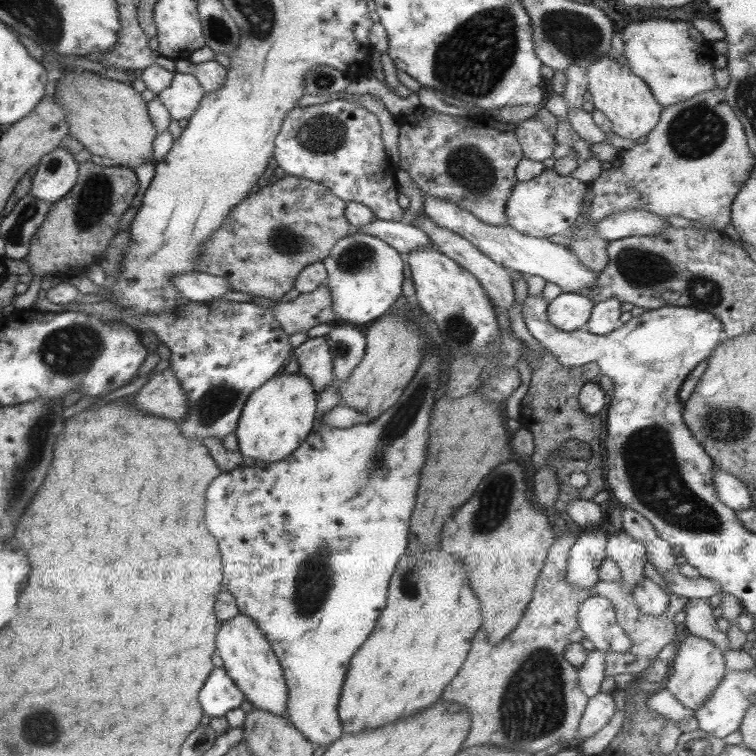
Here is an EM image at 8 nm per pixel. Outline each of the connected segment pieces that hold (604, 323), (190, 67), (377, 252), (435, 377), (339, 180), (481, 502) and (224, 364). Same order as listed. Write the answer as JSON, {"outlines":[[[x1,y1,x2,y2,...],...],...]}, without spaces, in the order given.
{"outlines":[[[617,297,594,303,584,329,594,335,606,335,619,328,622,325,619,321,621,303]],[[188,59,174,61,174,70,178,73,193,74,205,95,221,88,225,83,225,67,215,59,193,64]],[[350,233,337,240,329,254,321,260,327,273,325,286,329,288,329,294,331,294,331,308,337,318,335,322,361,326,361,324,373,322,385,313,401,295,404,261,403,256,394,248,374,236]],[[423,344,421,353,421,363,417,364,417,370,415,370,413,378,409,380,409,384,405,384,405,388,397,397,395,404,371,422,355,424,345,428,317,423,307,435,307,438,284,459,268,462,265,464,265,468,241,465,233,470,221,472,209,484,209,488,205,490,205,526,215,536,220,552,222,566,222,584,220,587,229,592,235,600,237,612,240,615,249,616,258,627,262,637,265,637,265,641,269,643,283,671,287,688,285,708,287,708,288,719,311,744,315,744,319,748,329,746,333,740,337,740,337,736,341,736,342,730,341,722,337,718,337,704,349,660,373,631,377,623,377,616,379,616,381,608,385,606,385,596,387,596,390,577,395,571,399,557,405,553,407,548,410,514,416,502,421,469,426,464,427,439,429,439,427,427,429,426,429,415,434,404,433,394,435,394,435,390,437,390,437,386,439,386,443,380,442,376,444,376,444,371,441,371,439,365,438,349]],[[344,99,287,112,275,137,272,157,285,175,325,186,337,198,371,209,375,219,400,222,403,209,397,203,396,170,383,151,377,118]],[[513,460,497,465,481,478,477,490,442,524,440,550,457,558,481,606,481,626,489,644,503,640,523,616,556,531,543,510,527,500,527,484]],[[220,298,205,303,189,301,186,305,177,305,171,311,161,311,156,315,137,314,131,309,111,305,109,301,100,301,87,308,105,321,129,325,139,333,153,332,159,342,167,346,171,353,170,369,187,396,187,415,178,426,179,432,189,440,221,439,234,432,239,414,250,392,273,378,289,355,289,350,292,350,289,346,289,335,279,328,271,310,249,301,234,302]]]}

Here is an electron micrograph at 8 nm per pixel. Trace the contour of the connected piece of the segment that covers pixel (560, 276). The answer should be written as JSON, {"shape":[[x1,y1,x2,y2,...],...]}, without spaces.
{"shape":[[423,196,421,211,433,225,461,236,481,254,488,256,493,262,508,270,517,270,525,275,541,276,545,282,557,285,561,292,565,293,587,294,595,290,597,274,587,270,581,262,577,262,567,246,552,243,547,240,547,237,539,238,521,234,507,225,497,227,481,223,466,210,433,196]]}

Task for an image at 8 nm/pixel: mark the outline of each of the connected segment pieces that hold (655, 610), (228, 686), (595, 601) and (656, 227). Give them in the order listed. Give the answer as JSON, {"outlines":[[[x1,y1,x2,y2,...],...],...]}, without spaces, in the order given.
{"outlines":[[[645,576,634,585,630,596,642,614,659,617,667,611,668,595]],[[213,667,199,690,199,705,211,719,225,716,228,710,237,708,244,700,223,667]],[[593,589,577,609,577,625,585,640,589,640,595,650,626,653,631,647,629,638,616,624,613,605]],[[641,209,617,212,594,224,597,234,609,243,630,236,652,236,664,230,666,226,671,225,660,216]]]}

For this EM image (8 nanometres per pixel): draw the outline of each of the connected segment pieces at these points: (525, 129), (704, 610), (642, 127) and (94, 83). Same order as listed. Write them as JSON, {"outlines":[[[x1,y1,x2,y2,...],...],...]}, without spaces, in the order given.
{"outlines":[[[529,118,517,126,512,126,513,134,522,151,522,158,533,162,541,162,551,157,557,144,547,127,539,120]],[[689,599,684,607,683,632,711,642,719,651,726,651,726,634,716,628,712,608,705,599]],[[607,54,597,56,585,70,587,91,594,109,601,112,613,126,613,134,627,140,637,140,657,125,662,107,653,99,647,85,635,76,628,65,619,64]],[[65,71,55,81,52,98,64,109,68,134,91,155,101,157,109,165,134,170,142,162,155,164,152,143,157,134,149,121,146,103,131,84,105,79,89,71]]]}

